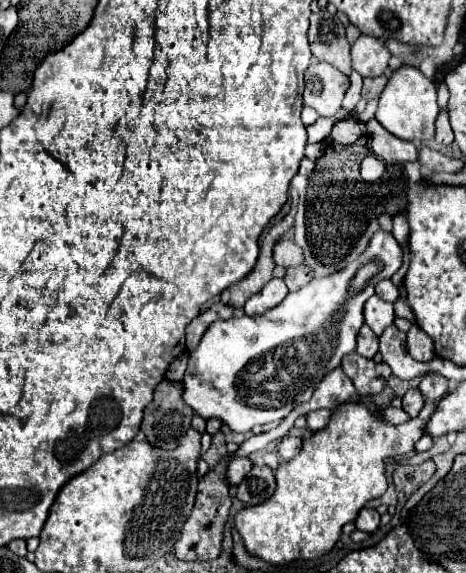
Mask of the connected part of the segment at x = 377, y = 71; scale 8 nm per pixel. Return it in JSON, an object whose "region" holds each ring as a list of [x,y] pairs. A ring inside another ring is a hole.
{"region":[[[360,35],[360,39],[352,45],[352,67],[362,77],[378,77],[388,69],[390,51],[380,39]]]}

